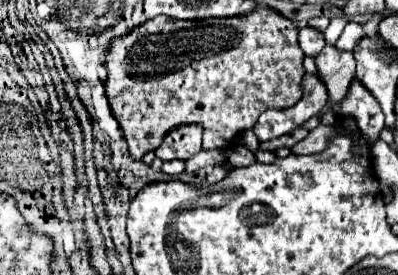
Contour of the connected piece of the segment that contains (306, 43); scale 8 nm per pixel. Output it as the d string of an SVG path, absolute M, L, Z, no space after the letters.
M309 26L303 28L303 30L299 30L299 46L307 56L315 58L319 54L319 50L323 50L323 46L325 46L323 34L319 30L309 28Z

